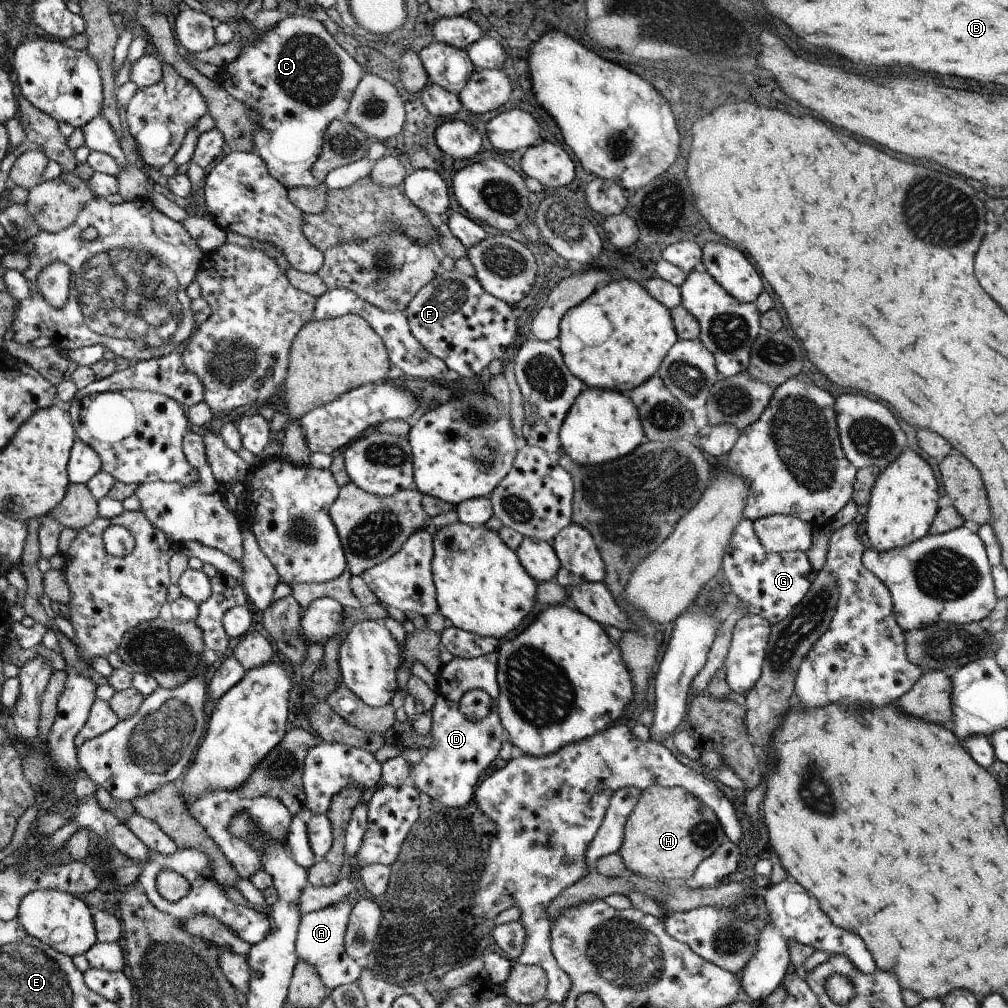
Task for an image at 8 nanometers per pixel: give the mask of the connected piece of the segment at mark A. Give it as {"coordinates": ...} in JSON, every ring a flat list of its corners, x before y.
{"coordinates":[[362,890,354,892,350,900,342,900,342,902,330,904,326,908,320,908,320,910,301,916,295,940,296,954,299,960,304,960,316,968,316,972,318,972,318,976,324,982,328,992,338,988,338,986,355,983,360,978,361,962,355,961,346,952,343,940,352,908,356,906,362,895]]}

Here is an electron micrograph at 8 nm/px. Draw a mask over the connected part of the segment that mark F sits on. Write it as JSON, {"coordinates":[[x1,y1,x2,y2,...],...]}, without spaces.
{"coordinates":[[456,269,441,270,426,286,420,288,416,296,408,303,404,313,408,319,412,336,434,356,444,361,450,375,459,378,478,376,496,358,504,358,506,350,512,346,516,336,516,318,512,308,488,294,476,277,460,274]]}

